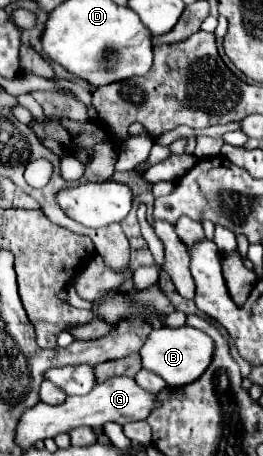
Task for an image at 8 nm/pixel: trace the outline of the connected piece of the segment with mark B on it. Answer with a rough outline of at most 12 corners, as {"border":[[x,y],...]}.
{"border":[[190,327],[154,329],[142,365],[170,387],[194,383],[214,341]]}

